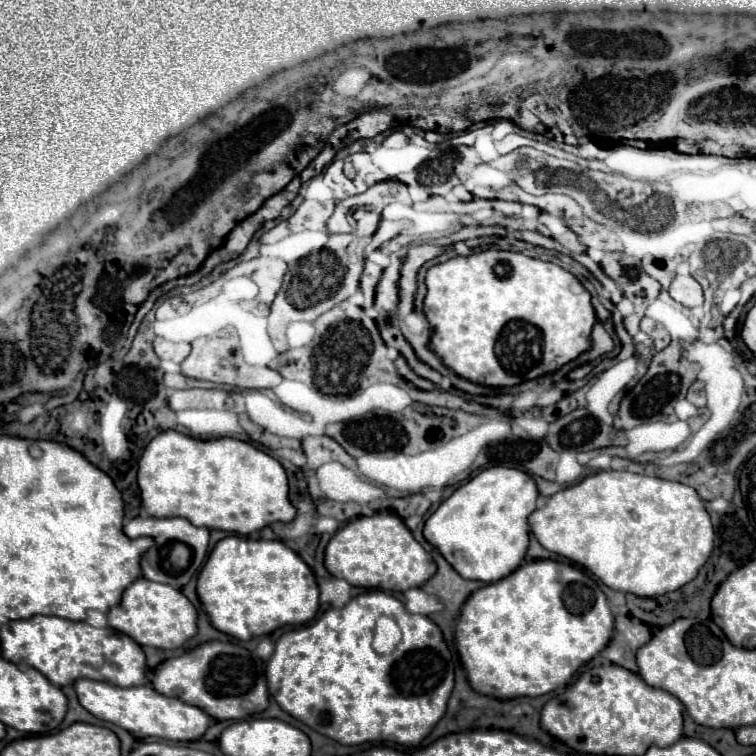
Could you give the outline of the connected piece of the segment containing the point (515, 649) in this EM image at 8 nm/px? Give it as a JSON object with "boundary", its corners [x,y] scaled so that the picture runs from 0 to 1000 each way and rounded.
{"boundary":[[[706,741],[680,754],[672,765],[664,765],[622,786],[603,823],[601,849],[608,873],[616,884],[619,902],[632,918],[653,923],[683,923],[717,921],[741,907],[749,907],[749,902],[770,878],[775,878],[791,862],[799,860],[810,841],[810,833],[812,815],[807,810],[799,783],[786,770],[783,759],[775,759],[775,754],[758,746],[743,746],[733,741]]]}

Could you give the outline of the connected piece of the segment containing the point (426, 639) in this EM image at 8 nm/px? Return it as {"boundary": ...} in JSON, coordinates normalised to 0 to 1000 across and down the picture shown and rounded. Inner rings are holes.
{"boundary":[[[503,779],[483,782],[452,804],[431,807],[413,825],[373,839],[365,849],[360,870],[354,873],[351,893],[356,917],[373,939],[413,966],[460,987],[492,979],[553,987],[587,947],[595,915],[601,910],[598,870],[582,831],[563,815],[540,812],[529,794]],[[500,815],[524,817],[526,828],[532,831],[529,852],[497,849],[495,839]]]}

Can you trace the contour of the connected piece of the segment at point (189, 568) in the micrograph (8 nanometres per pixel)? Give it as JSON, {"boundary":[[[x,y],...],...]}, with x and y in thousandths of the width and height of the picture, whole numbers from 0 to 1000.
{"boundary":[[[180,683],[172,690],[164,693],[161,701],[169,712],[190,709],[198,706],[204,712],[204,722],[188,735],[185,751],[188,762],[212,770],[212,772],[225,772],[230,778],[241,778],[251,765],[265,754],[272,730],[275,730],[275,709],[278,704],[272,698],[262,698],[251,693],[246,685],[201,685],[201,683]]]}

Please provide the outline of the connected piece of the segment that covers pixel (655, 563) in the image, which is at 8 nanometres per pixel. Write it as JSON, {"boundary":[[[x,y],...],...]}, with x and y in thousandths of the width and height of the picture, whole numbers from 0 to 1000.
{"boundary":[[[796,622],[778,627],[767,640],[735,651],[722,672],[706,675],[698,683],[698,690],[704,706],[722,728],[770,746],[804,778],[849,791],[878,788],[918,767],[923,754],[934,746],[944,717],[939,683],[918,646],[828,622]]]}

